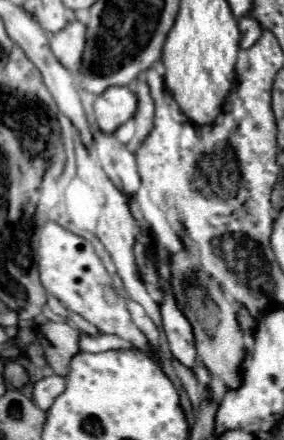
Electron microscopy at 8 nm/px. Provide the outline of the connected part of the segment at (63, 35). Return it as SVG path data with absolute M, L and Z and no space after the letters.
M74 21L68 23L62 31L58 31L50 39L52 53L56 59L66 67L66 69L76 69L76 61L82 57L82 47L84 47L84 25Z

